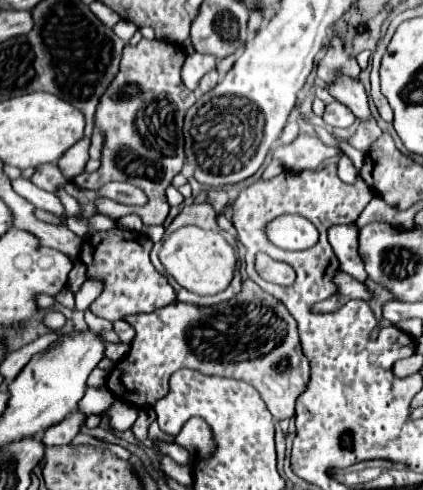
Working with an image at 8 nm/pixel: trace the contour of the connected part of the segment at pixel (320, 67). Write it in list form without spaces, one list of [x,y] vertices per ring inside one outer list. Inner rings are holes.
[[[333,37],[327,45],[327,53],[317,63],[317,77],[323,79],[325,83],[331,83],[331,79],[335,79],[335,75],[341,75],[341,73],[359,77],[361,69],[357,65],[357,59],[345,51],[343,39]]]

